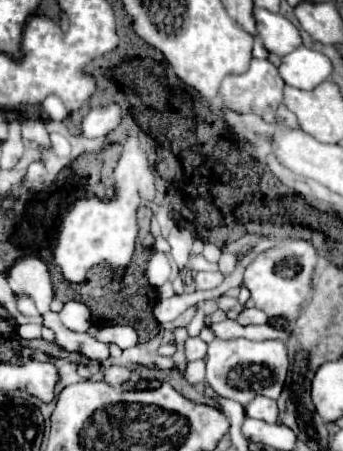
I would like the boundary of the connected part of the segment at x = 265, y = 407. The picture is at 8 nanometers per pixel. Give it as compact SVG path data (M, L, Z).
M256 396L248 406L246 406L248 418L264 420L268 424L274 424L278 420L278 406L276 400L266 398L266 396Z

